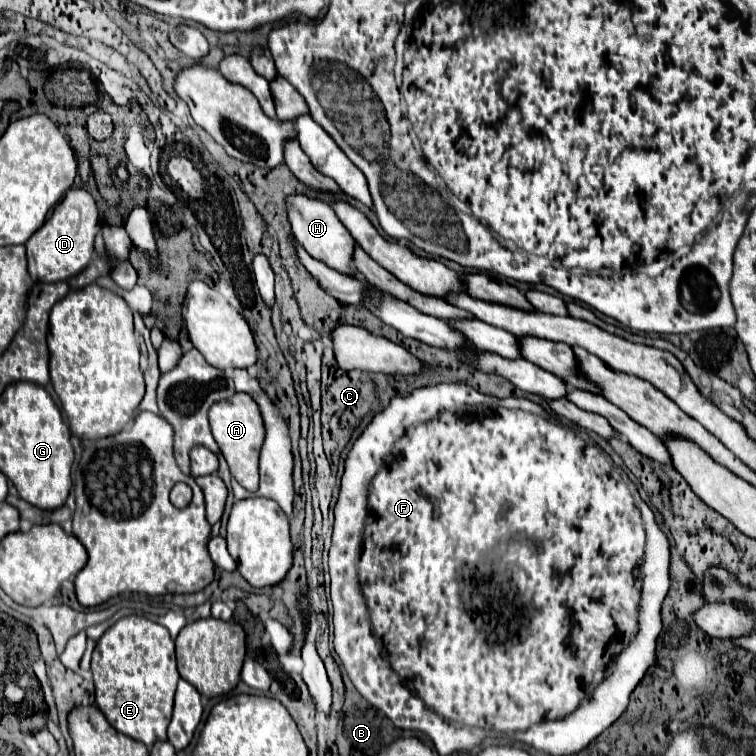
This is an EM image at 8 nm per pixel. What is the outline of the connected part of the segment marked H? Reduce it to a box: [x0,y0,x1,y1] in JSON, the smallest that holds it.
[288,194,356,276]

